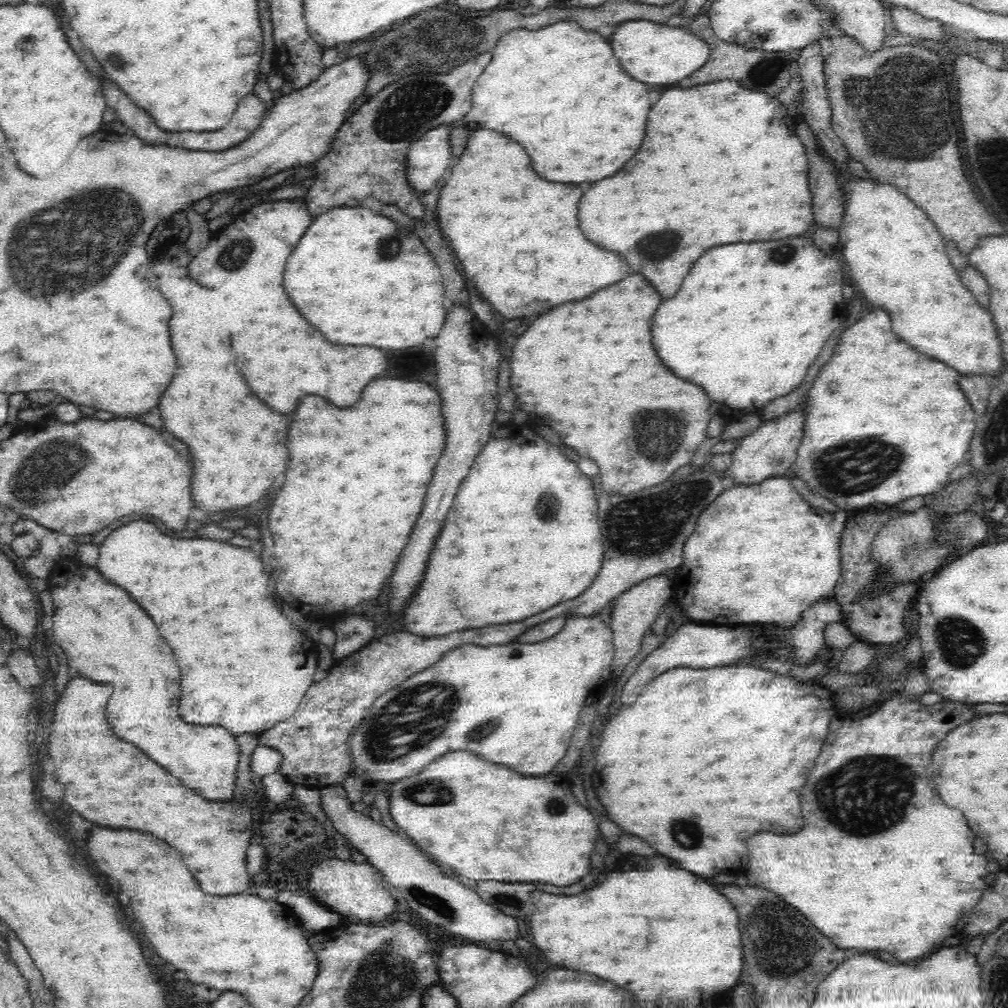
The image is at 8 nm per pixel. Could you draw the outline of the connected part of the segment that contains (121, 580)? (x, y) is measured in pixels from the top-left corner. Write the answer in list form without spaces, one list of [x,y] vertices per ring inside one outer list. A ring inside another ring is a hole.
[[[134,520],[130,524],[124,524],[122,528],[114,530],[106,540],[99,544],[100,558],[98,558],[98,572],[102,574],[102,578],[118,588],[124,588],[124,592],[128,592],[128,596],[142,606],[142,610],[154,620],[154,624],[158,626],[162,638],[168,642],[168,646],[172,648],[172,652],[176,652],[174,656],[178,658],[180,664],[180,672],[182,672],[182,696],[180,696],[180,712],[184,722],[191,725],[198,725],[202,728],[210,728],[211,726],[220,725],[229,730],[234,736],[240,734],[257,735],[261,731],[268,730],[283,720],[290,718],[300,707],[303,696],[311,687],[312,676],[316,672],[316,646],[310,646],[310,640],[280,612],[280,608],[272,602],[270,592],[268,592],[268,574],[262,570],[260,558],[256,552],[252,552],[250,548],[238,548],[232,544],[224,544],[224,542],[214,542],[214,540],[204,540],[204,538],[190,538],[190,540],[180,540],[180,538],[170,538],[160,534],[154,524],[142,522],[142,520]]]

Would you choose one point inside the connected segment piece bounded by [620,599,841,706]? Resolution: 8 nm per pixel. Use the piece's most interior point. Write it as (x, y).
(697, 646)

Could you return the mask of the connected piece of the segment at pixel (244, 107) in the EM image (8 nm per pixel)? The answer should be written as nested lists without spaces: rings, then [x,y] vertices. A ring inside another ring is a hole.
[[[253,93],[239,102],[230,122],[221,129],[203,133],[182,132],[174,137],[176,146],[189,151],[222,152],[250,138],[267,112],[264,102]]]

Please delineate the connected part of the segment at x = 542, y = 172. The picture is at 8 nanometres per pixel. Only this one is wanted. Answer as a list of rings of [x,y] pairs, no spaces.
[[[556,22],[554,26],[546,26],[542,30],[530,32],[526,28],[516,28],[503,34],[491,51],[492,58],[488,66],[482,70],[482,74],[478,75],[476,82],[472,86],[471,109],[462,119],[463,126],[466,128],[474,128],[484,126],[492,128],[492,130],[502,130],[504,134],[508,134],[512,140],[516,140],[518,144],[524,146],[524,150],[530,154],[532,158],[532,166],[536,170],[536,174],[540,178],[546,178],[550,182],[572,182],[572,184],[580,184],[584,178],[586,182],[596,182],[602,178],[608,178],[610,174],[616,174],[640,148],[642,140],[644,140],[644,130],[646,130],[646,118],[650,112],[650,98],[648,92],[644,88],[642,82],[632,80],[618,64],[618,58],[612,54],[612,48],[598,36],[598,34],[590,34],[584,32],[580,26],[572,26],[568,22]]]

